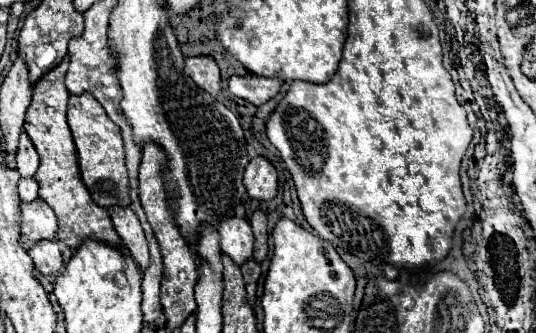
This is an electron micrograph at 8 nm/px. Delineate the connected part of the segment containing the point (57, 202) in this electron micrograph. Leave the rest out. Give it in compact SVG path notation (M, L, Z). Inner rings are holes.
M65 56L65 60L57 68L47 72L33 86L33 100L31 100L31 106L25 116L25 132L29 134L29 138L33 140L33 146L37 148L37 152L41 156L41 164L35 174L35 178L39 180L39 196L57 214L57 222L59 222L57 240L65 242L65 246L69 246L71 250L77 250L87 238L95 238L97 242L109 244L109 246L125 252L125 246L111 224L107 208L99 208L91 200L89 190L85 188L85 184L81 180L81 172L77 166L77 150L75 150L73 136L71 136L71 130L69 130L69 124L65 118L69 92L67 92L63 80L65 80L67 66L69 66L69 58Z

